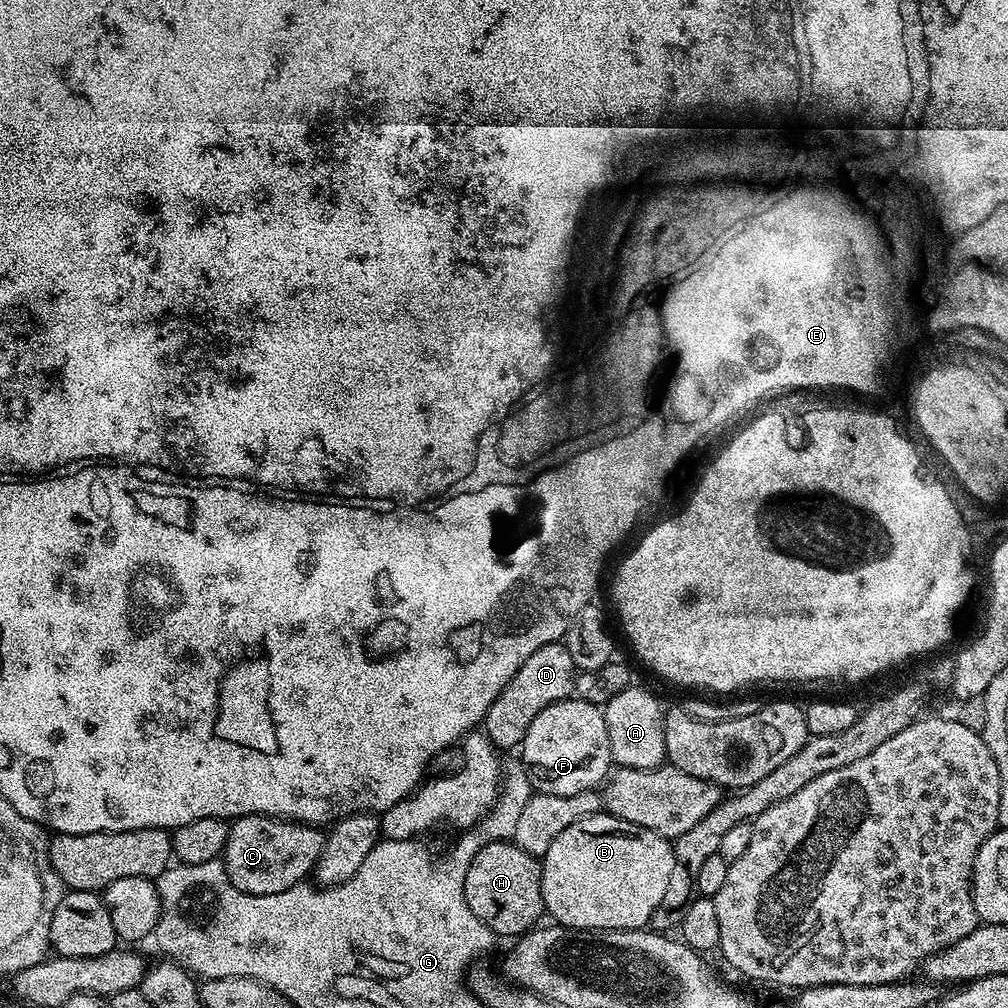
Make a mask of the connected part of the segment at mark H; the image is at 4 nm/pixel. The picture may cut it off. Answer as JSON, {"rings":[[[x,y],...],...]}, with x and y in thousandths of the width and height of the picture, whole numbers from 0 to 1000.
{"rings":[[[495,833],[486,835],[470,847],[466,863],[462,863],[462,899],[493,930],[515,931],[528,924],[541,908],[538,891],[537,854],[522,847],[511,835]]]}

